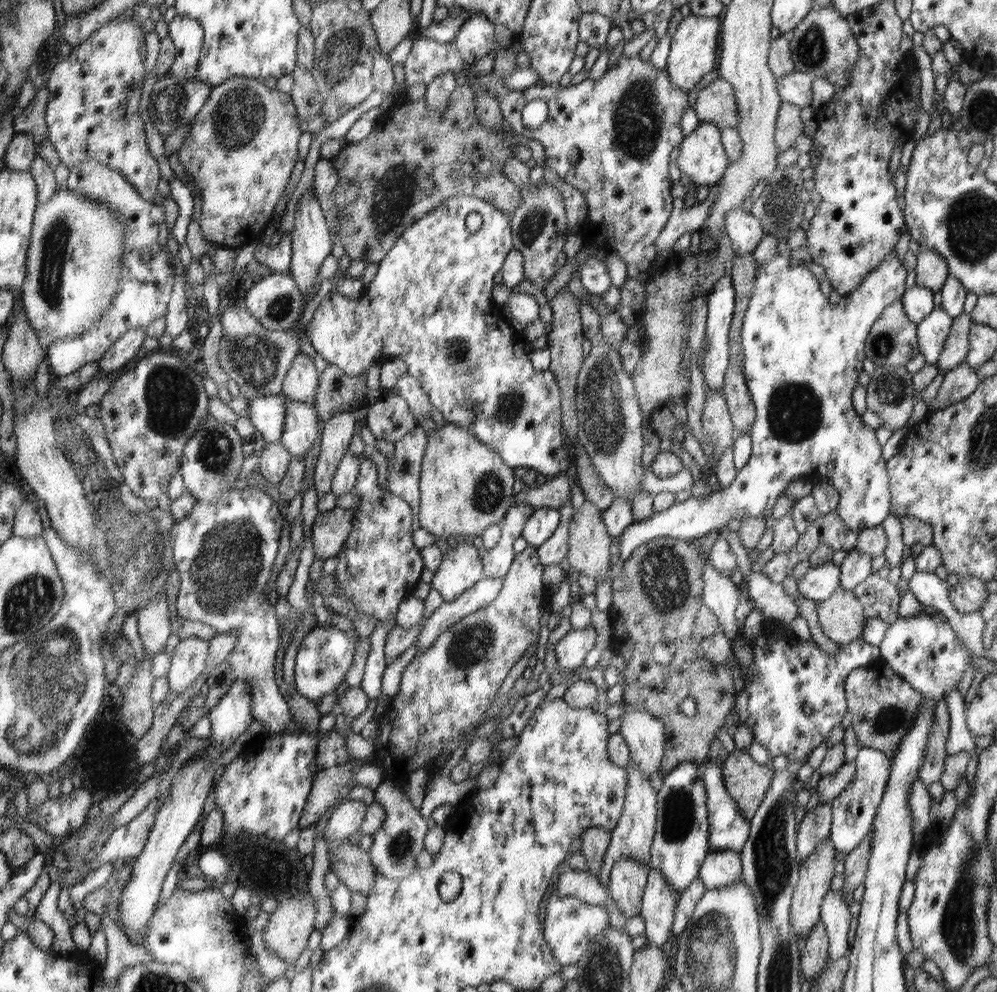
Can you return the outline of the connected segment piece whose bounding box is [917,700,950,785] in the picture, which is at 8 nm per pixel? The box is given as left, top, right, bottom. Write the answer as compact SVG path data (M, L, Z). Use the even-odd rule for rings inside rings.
M945 700L937 701L934 717L936 724L932 724L932 732L928 734L925 755L917 776L926 785L940 780L948 756L946 741L950 734L950 713Z

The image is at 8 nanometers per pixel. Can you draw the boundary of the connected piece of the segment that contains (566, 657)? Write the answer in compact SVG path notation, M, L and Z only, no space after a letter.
M589 624L586 628L572 629L555 645L556 662L563 672L582 666L586 655L592 650L597 637L596 629Z

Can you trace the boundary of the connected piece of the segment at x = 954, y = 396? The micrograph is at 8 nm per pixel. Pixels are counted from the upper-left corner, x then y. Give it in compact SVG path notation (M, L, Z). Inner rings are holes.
M962 361L943 374L942 385L931 405L942 410L958 401L966 400L979 386L981 379L966 361Z

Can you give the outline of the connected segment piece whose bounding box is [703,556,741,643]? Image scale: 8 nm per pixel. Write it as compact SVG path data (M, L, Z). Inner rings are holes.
M710 556L705 560L704 582L703 604L718 617L721 633L732 643L741 634L735 615L740 599L739 590L730 577L722 576L712 566Z

